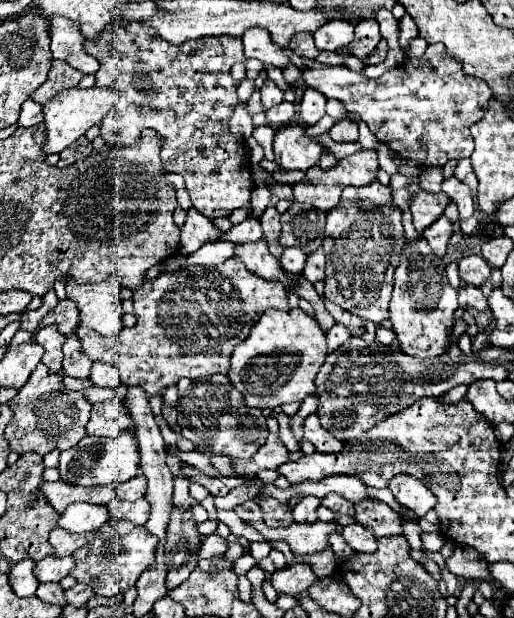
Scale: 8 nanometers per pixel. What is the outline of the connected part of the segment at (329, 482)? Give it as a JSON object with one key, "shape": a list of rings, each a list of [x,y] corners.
{"shape":[[[333,474],[333,476],[325,476],[323,480],[319,482],[299,482],[295,486],[289,486],[285,490],[277,488],[275,484],[265,484],[259,492],[259,498],[277,498],[279,502],[283,504],[289,504],[295,496],[307,496],[307,494],[313,494],[317,498],[323,498],[331,492],[337,492],[337,494],[343,494],[347,498],[351,498],[351,502],[359,502],[365,496],[365,486],[361,486],[361,480],[357,476],[341,476],[341,474]]]}

